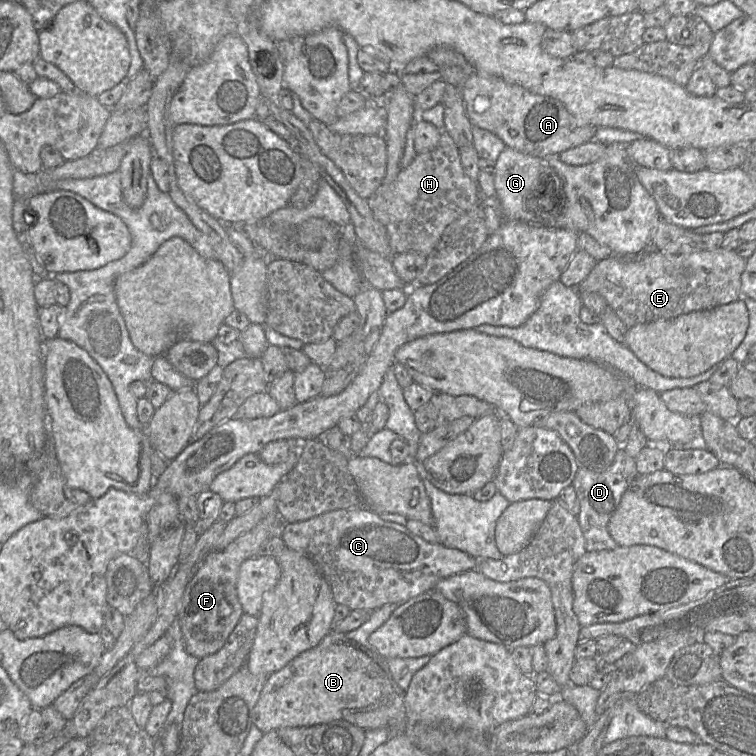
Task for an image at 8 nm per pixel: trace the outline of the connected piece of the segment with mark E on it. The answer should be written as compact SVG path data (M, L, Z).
M723 248L685 255L661 251L638 253L635 256L613 254L597 261L576 289L580 295L592 292L603 297L625 326L631 328L637 324L710 310L741 299L741 275L745 267L745 258L735 250Z

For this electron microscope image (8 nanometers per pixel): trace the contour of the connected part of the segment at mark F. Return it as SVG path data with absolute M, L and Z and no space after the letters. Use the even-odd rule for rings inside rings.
M278 512L271 513L225 549L213 550L206 555L196 574L187 584L178 611L178 619L189 654L202 659L224 646L244 613L237 596L240 566L245 560L255 556L263 543L274 536L282 535L285 524L287 523Z

